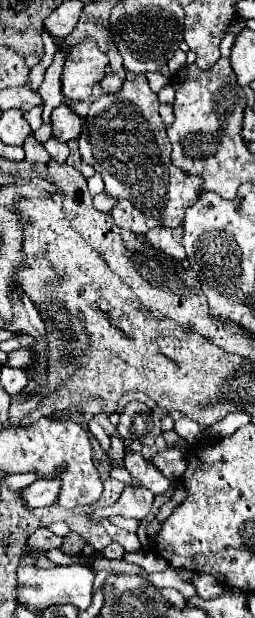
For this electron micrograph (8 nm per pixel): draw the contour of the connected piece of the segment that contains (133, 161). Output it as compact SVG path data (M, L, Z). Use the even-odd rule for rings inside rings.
M127 72L127 80L117 94L93 100L77 142L81 158L103 176L109 196L133 202L145 216L157 218L163 228L177 228L183 222L185 210L201 194L201 178L187 176L171 164L171 142L157 110L157 94L149 88L145 76Z

